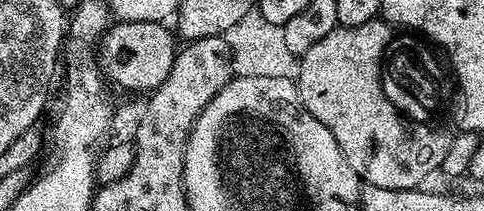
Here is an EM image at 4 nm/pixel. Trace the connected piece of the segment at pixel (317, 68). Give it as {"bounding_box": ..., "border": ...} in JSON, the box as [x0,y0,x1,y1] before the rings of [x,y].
{"bounding_box":[295,18,450,190],"border":[[[378,18],[371,22],[363,22],[363,26],[334,28],[327,38],[319,38],[307,54],[300,57],[301,69],[295,79],[301,95],[301,105],[310,112],[339,142],[339,150],[343,150],[343,158],[371,186],[399,190],[401,188],[417,188],[420,180],[425,180],[434,171],[440,169],[444,155],[447,154],[450,133],[440,132],[437,128],[429,128],[428,123],[410,120],[392,104],[383,94],[381,85],[381,65],[386,48],[395,38],[394,29],[388,20]]]}

